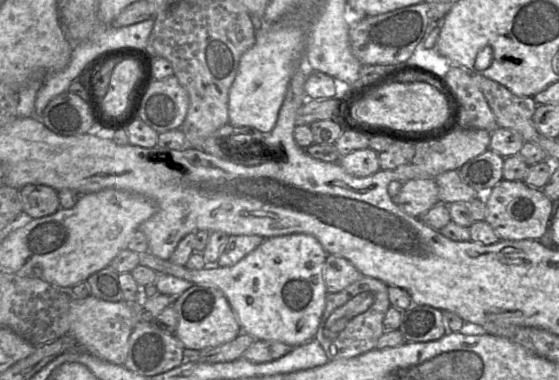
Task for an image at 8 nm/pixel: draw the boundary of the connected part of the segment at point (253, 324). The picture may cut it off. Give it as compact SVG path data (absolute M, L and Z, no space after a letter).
M293 233L269 237L232 266L207 265L200 270L192 270L174 264L170 260L164 260L153 255L149 251L139 253L139 255L139 265L149 267L158 274L168 274L193 284L218 288L235 312L242 332L249 334L255 340L275 340L296 347L315 338L325 309L327 295L324 282L324 265L327 252L312 235Z

